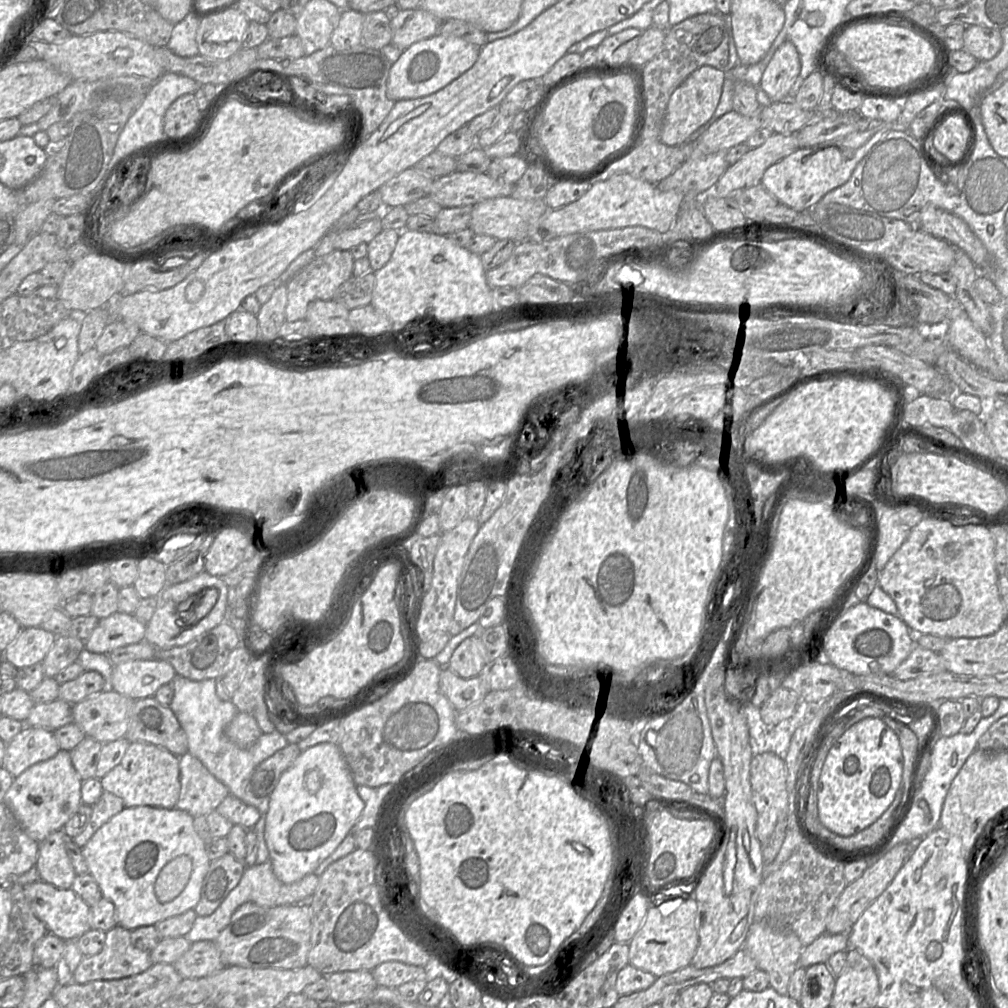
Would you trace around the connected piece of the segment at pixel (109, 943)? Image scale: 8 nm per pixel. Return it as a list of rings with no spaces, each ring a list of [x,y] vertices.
[[[116,925],[106,932],[103,949],[96,955],[83,957],[74,972],[73,982],[85,984],[95,980],[115,980],[146,971],[153,962],[150,952],[140,950],[131,943],[131,931]]]

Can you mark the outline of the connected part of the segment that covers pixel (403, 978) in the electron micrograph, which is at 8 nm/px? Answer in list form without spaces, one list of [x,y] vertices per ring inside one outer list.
[[[388,961],[372,970],[379,987],[398,988],[400,985],[416,979],[425,979],[424,967]]]

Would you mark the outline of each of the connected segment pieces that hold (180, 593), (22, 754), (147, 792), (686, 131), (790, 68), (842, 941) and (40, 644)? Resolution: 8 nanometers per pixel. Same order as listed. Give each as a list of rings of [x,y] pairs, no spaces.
[[[205,570],[184,582],[172,585],[167,584],[157,596],[152,596],[157,597],[157,607],[152,618],[146,624],[144,640],[157,649],[167,649],[188,644],[227,619],[227,593],[228,586],[223,582],[221,576],[210,575]]]
[[[25,725],[6,744],[3,767],[17,777],[34,764],[54,757],[60,750],[54,731]]]
[[[131,742],[122,761],[100,779],[103,790],[120,797],[125,807],[174,808],[180,796],[179,757],[144,742]]]
[[[701,66],[693,71],[670,96],[660,141],[669,147],[686,143],[713,116],[720,101],[724,81],[725,72],[711,66]]]
[[[785,41],[778,47],[768,63],[762,75],[759,88],[768,95],[772,103],[785,100],[800,73],[800,69],[800,57],[796,47],[792,42]]]
[[[825,932],[810,945],[803,948],[799,966],[806,969],[814,964],[827,963],[833,954],[839,951],[847,951],[848,949],[847,934],[829,934]]]
[[[39,627],[23,628],[4,650],[4,660],[21,669],[42,663],[56,640],[56,635]]]

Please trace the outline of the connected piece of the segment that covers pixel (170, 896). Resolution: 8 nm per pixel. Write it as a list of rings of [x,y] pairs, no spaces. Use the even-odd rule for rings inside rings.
[[[188,855],[172,859],[159,873],[154,884],[158,901],[167,903],[174,900],[186,887],[192,874],[192,860]]]

